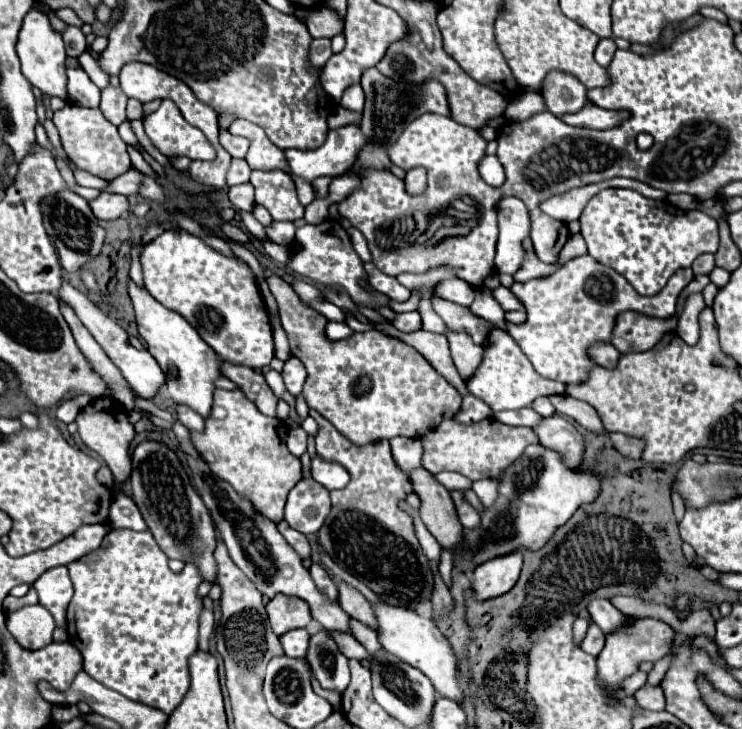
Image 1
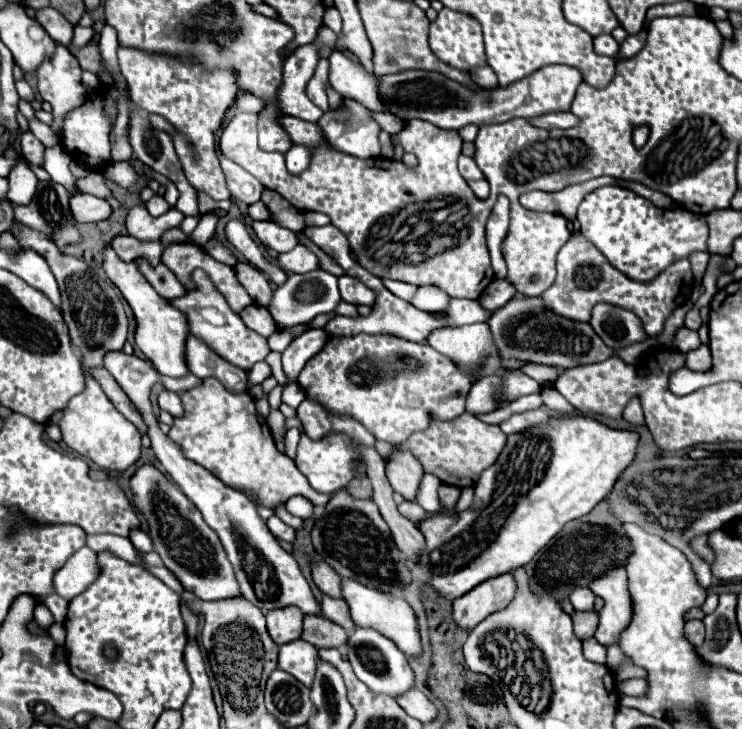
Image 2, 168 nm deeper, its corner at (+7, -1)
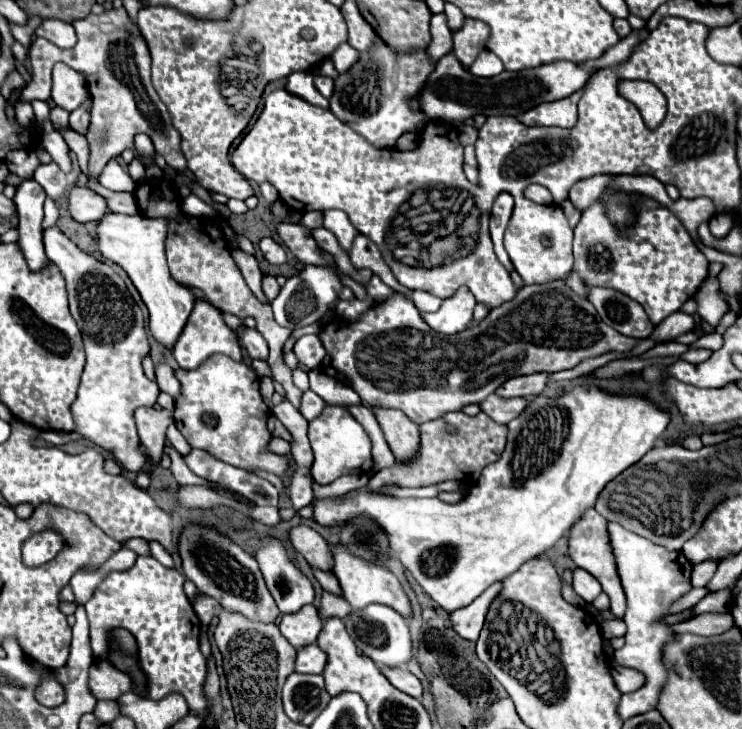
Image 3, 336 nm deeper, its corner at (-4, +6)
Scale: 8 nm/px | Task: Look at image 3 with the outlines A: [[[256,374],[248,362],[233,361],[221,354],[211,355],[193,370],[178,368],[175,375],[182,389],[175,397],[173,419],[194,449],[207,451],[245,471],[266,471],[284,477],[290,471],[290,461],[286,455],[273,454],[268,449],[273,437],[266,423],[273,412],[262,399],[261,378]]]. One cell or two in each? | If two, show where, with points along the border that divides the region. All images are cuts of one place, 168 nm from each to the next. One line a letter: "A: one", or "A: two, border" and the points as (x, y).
A: one

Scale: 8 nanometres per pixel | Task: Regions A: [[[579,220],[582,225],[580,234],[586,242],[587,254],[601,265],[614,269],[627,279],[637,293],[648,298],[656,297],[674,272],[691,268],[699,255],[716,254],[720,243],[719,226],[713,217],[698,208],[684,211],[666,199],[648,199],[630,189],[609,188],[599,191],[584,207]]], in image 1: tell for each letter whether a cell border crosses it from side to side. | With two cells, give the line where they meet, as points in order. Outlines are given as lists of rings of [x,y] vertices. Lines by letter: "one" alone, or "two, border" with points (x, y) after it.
A: one

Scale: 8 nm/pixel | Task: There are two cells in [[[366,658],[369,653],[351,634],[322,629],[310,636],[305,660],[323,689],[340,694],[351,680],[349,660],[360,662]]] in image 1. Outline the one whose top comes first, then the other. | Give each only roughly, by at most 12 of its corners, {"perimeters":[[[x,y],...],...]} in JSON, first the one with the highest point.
{"perimeters":[[[328,630],[310,636],[305,660],[323,689],[340,694],[349,660]],[[331,632],[348,660],[369,658],[351,634]]]}

